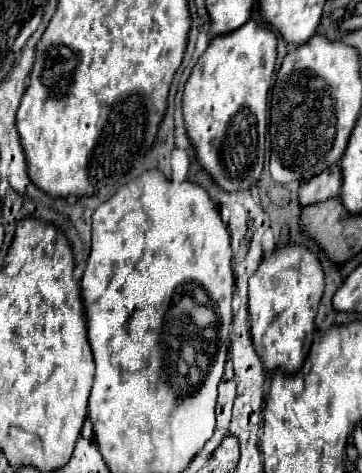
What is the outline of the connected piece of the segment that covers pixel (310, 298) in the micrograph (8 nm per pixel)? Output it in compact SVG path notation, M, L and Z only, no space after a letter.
M288 245L284 249L276 249L270 257L264 257L258 271L250 277L250 289L248 289L248 311L250 311L250 333L254 341L254 349L264 363L266 371L284 371L284 373L296 373L314 339L314 317L318 313L318 305L324 293L324 273L320 267L318 257L300 245Z

